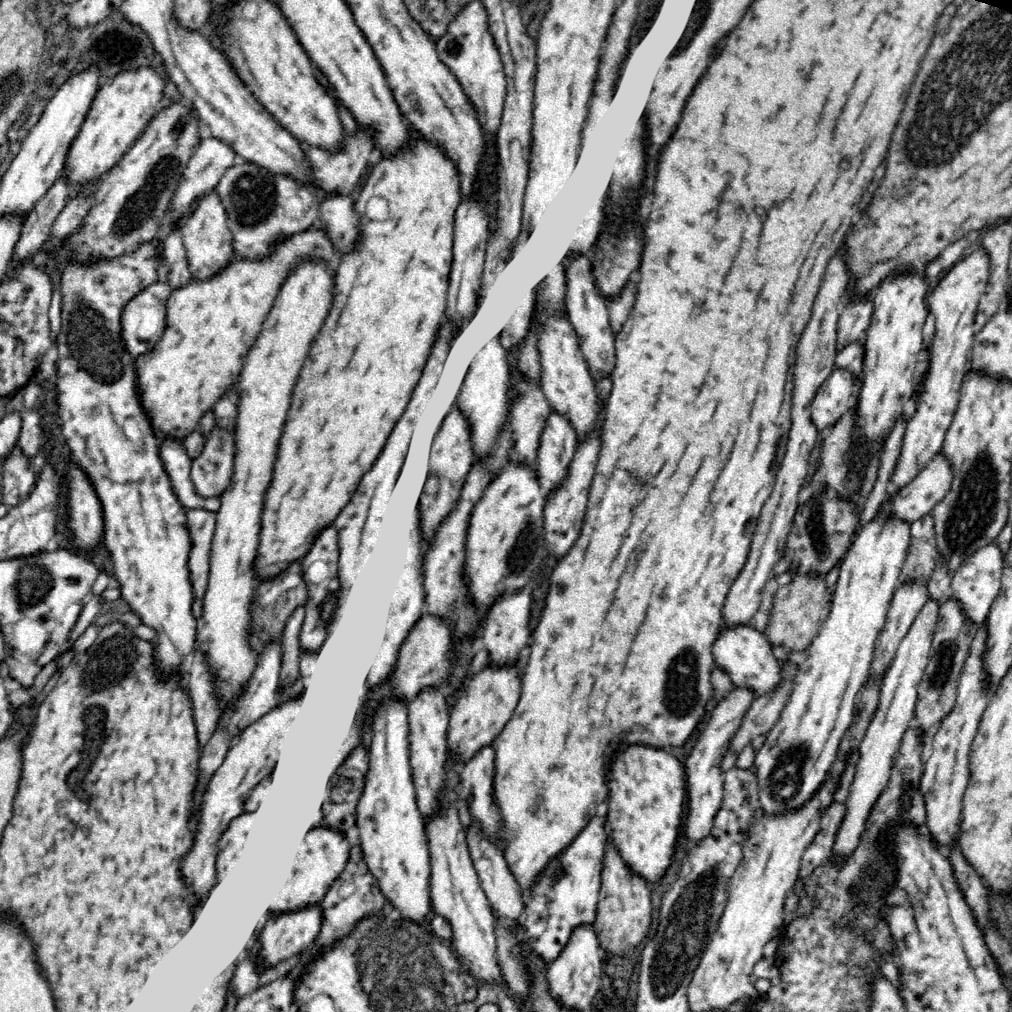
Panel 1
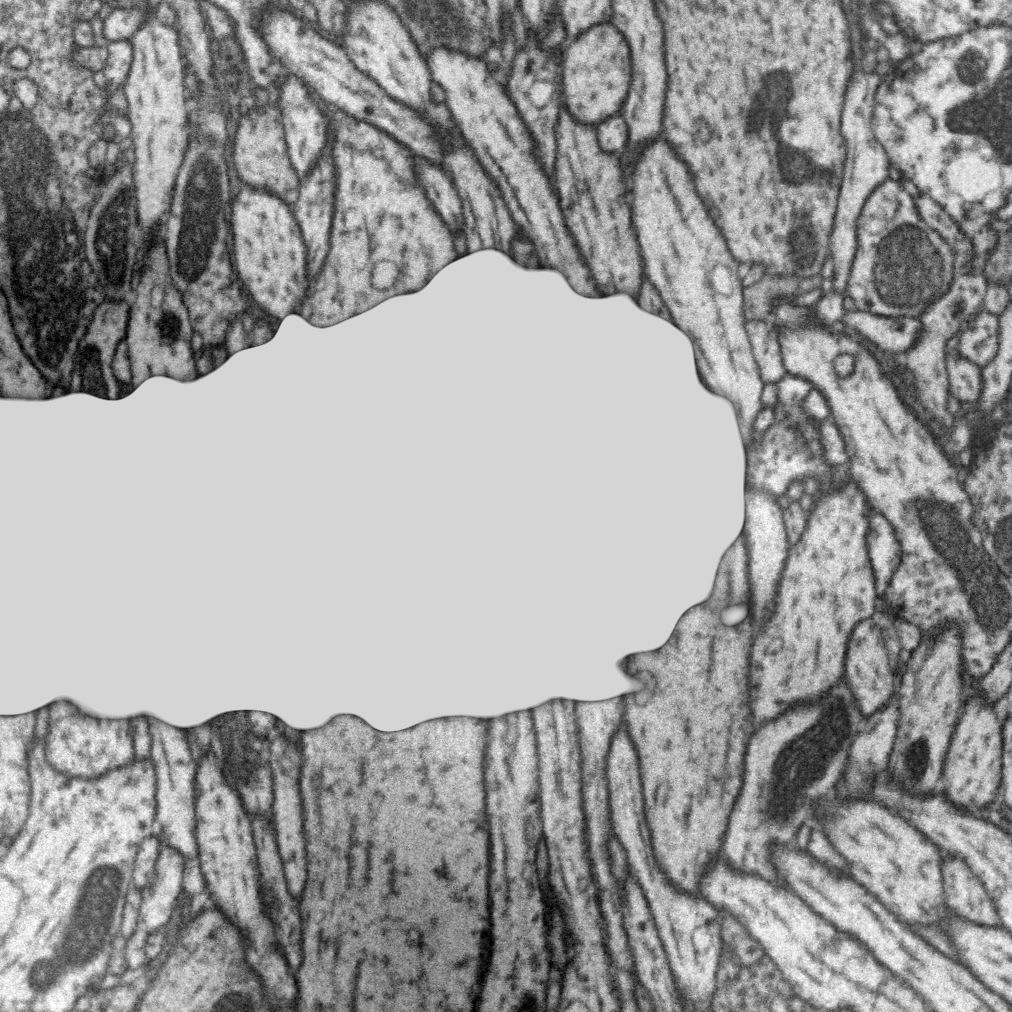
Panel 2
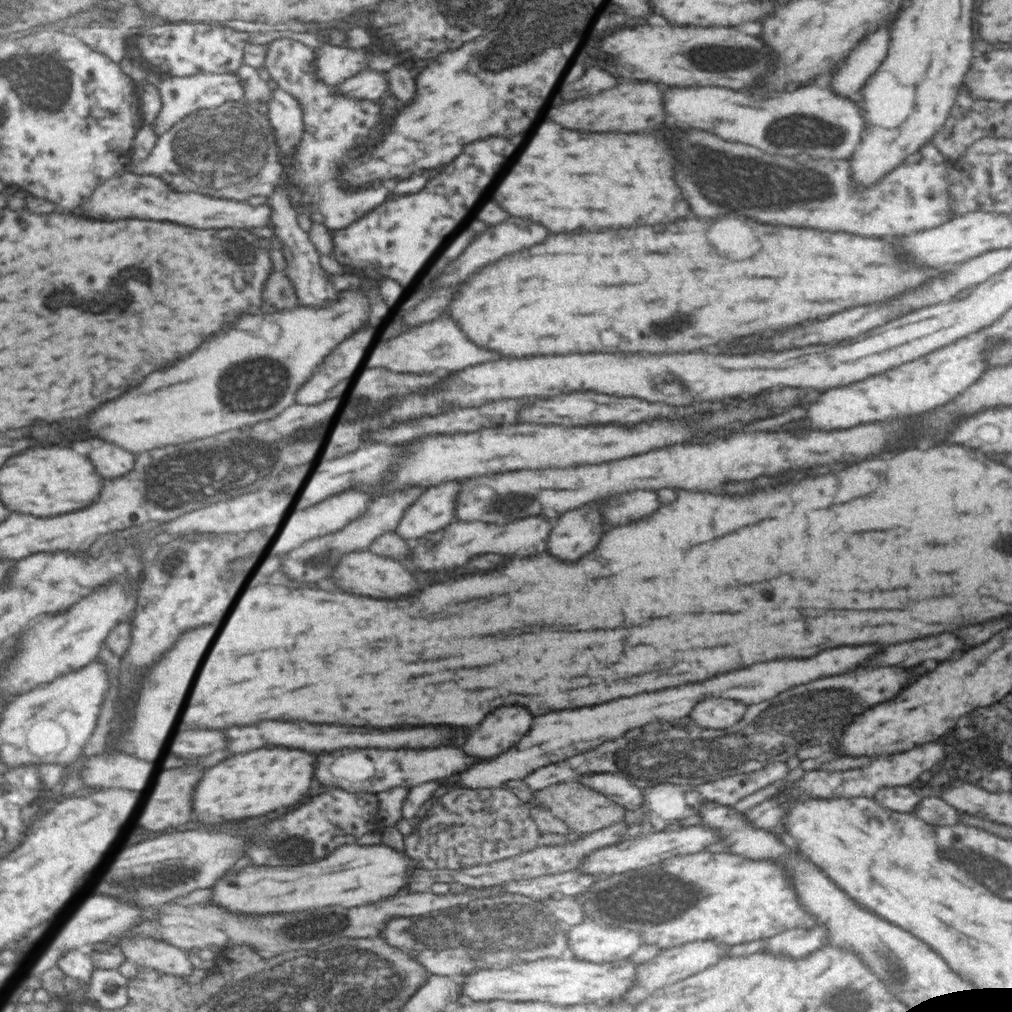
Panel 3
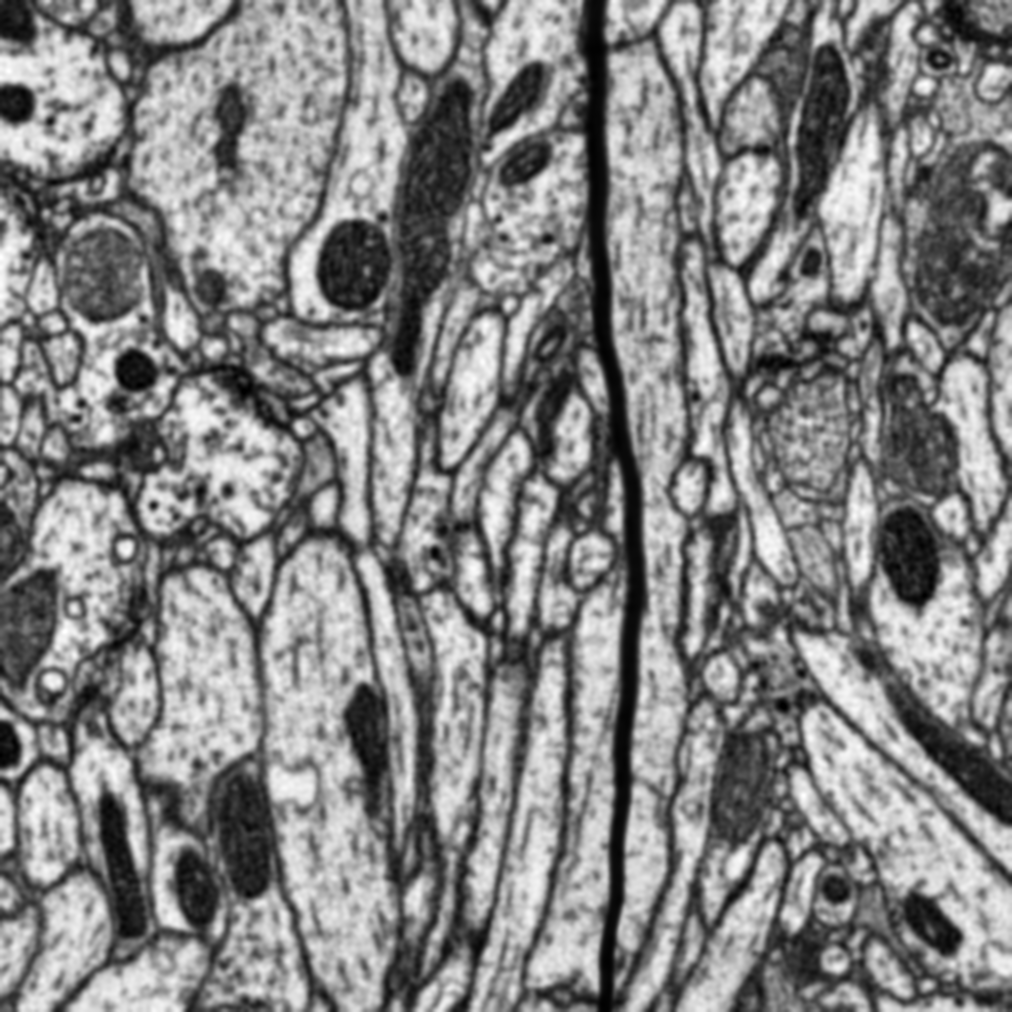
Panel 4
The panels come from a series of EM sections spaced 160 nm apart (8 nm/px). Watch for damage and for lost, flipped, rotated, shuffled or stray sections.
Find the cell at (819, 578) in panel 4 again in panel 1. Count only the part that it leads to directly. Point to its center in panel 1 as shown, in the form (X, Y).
(800, 611)

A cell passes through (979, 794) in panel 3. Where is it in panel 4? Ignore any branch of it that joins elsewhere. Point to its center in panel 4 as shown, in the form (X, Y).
(886, 970)

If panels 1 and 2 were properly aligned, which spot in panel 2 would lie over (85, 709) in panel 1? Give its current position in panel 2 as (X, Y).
(806, 166)

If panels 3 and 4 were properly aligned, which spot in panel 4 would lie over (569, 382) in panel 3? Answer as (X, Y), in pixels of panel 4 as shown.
(411, 597)

